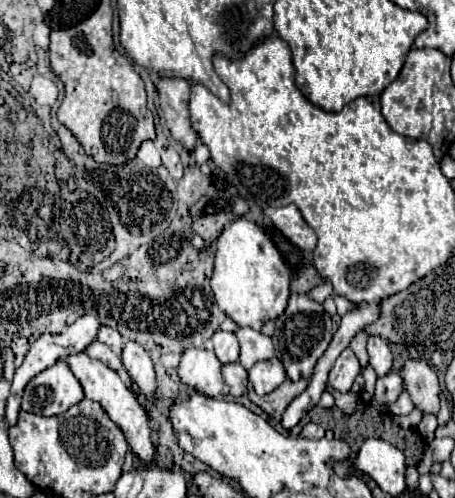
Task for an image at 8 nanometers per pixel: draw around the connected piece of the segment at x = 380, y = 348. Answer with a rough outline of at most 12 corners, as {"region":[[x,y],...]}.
{"region":[[369,336],[369,364],[377,376],[391,370],[389,342]]}

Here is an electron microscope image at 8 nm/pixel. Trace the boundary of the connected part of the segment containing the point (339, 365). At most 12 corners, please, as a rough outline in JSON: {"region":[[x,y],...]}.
{"region":[[351,348],[341,352],[327,384],[337,392],[349,392],[359,372]]}

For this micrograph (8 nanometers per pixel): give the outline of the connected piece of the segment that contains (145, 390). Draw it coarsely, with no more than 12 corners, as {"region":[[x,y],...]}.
{"region":[[123,346],[123,366],[139,392],[153,400],[157,380],[143,346]]}

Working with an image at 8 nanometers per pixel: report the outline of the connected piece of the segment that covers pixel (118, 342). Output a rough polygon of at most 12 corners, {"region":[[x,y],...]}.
{"region":[[99,328],[97,342],[121,354],[123,340],[117,330]]}

